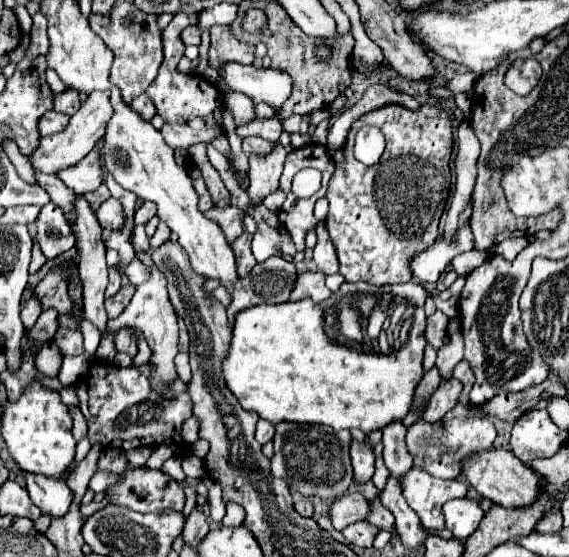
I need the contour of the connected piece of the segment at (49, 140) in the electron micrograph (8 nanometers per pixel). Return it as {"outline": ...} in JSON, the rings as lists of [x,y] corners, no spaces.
{"outline":[[[104,93],[90,95],[86,99],[86,103],[82,103],[82,107],[70,117],[70,123],[68,123],[68,127],[64,131],[54,133],[54,135],[46,135],[46,137],[40,139],[40,145],[28,157],[30,163],[32,163],[32,169],[36,173],[56,175],[58,171],[62,171],[62,169],[72,167],[74,163],[78,163],[84,155],[88,155],[94,149],[94,145],[104,135],[104,127],[108,123],[108,115],[112,115],[112,105],[108,103],[108,95],[104,95]]]}

